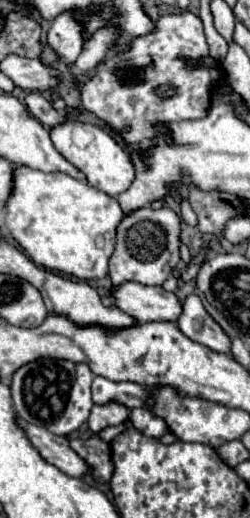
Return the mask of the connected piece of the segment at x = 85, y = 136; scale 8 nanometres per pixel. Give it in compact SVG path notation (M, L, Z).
M69 119L67 123L51 129L51 141L53 141L55 149L87 177L87 181L93 189L99 189L111 197L117 197L119 193L123 193L131 187L131 183L135 179L135 169L131 165L131 159L121 149L121 145L103 129L99 129L91 123L81 123L81 121Z

